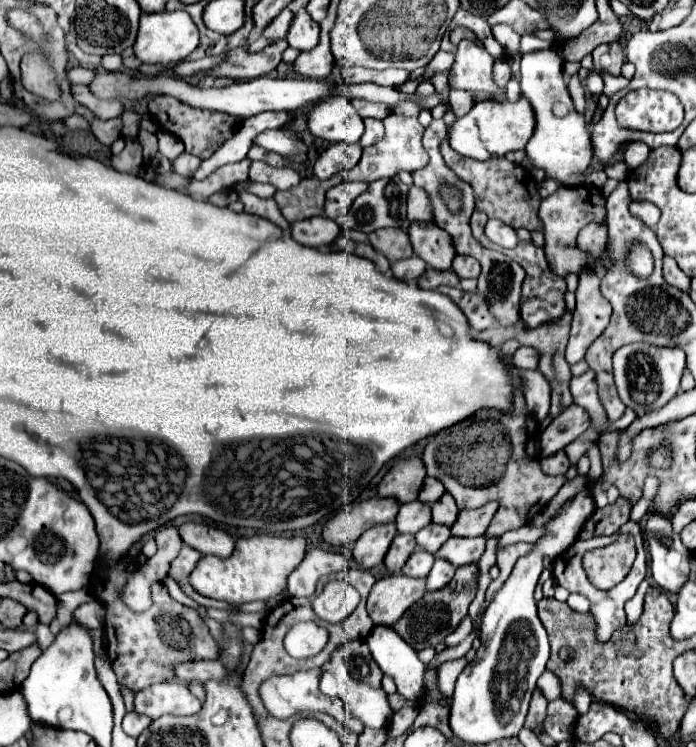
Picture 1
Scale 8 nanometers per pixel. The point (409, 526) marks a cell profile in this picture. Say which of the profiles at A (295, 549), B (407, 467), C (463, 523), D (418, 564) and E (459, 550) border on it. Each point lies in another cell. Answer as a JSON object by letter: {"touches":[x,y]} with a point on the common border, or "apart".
{"A":"apart","B":{"touches":[409,501]},"C":"apart","D":"apart","E":"apart"}

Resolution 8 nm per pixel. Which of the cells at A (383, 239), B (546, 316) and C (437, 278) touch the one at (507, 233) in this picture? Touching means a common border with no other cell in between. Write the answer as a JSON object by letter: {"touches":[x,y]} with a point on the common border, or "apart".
{"A":"apart","B":{"touches":[512,248]},"C":"apart"}

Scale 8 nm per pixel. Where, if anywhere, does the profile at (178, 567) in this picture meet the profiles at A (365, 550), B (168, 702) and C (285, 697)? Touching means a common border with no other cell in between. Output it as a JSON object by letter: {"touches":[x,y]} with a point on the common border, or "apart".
{"A":"apart","B":"apart","C":"apart"}

